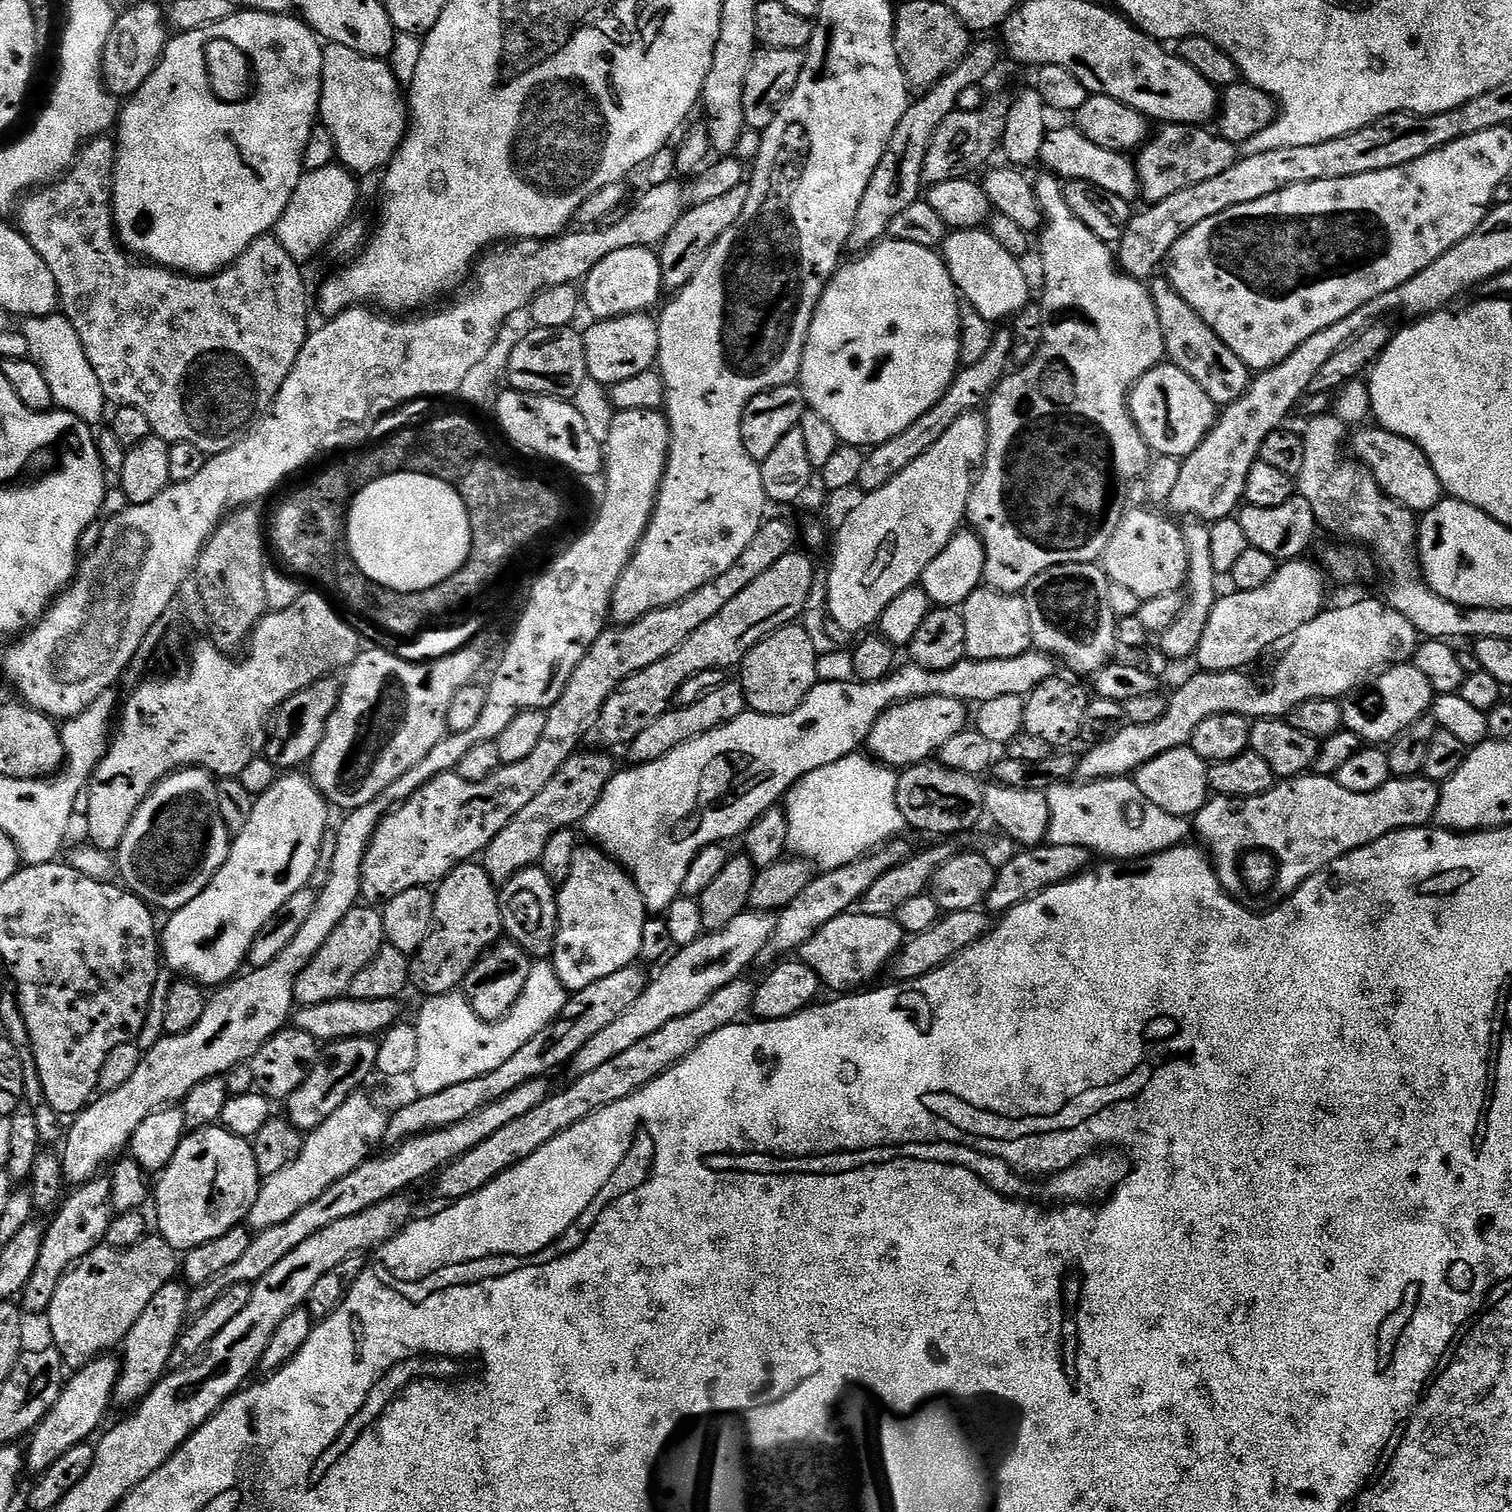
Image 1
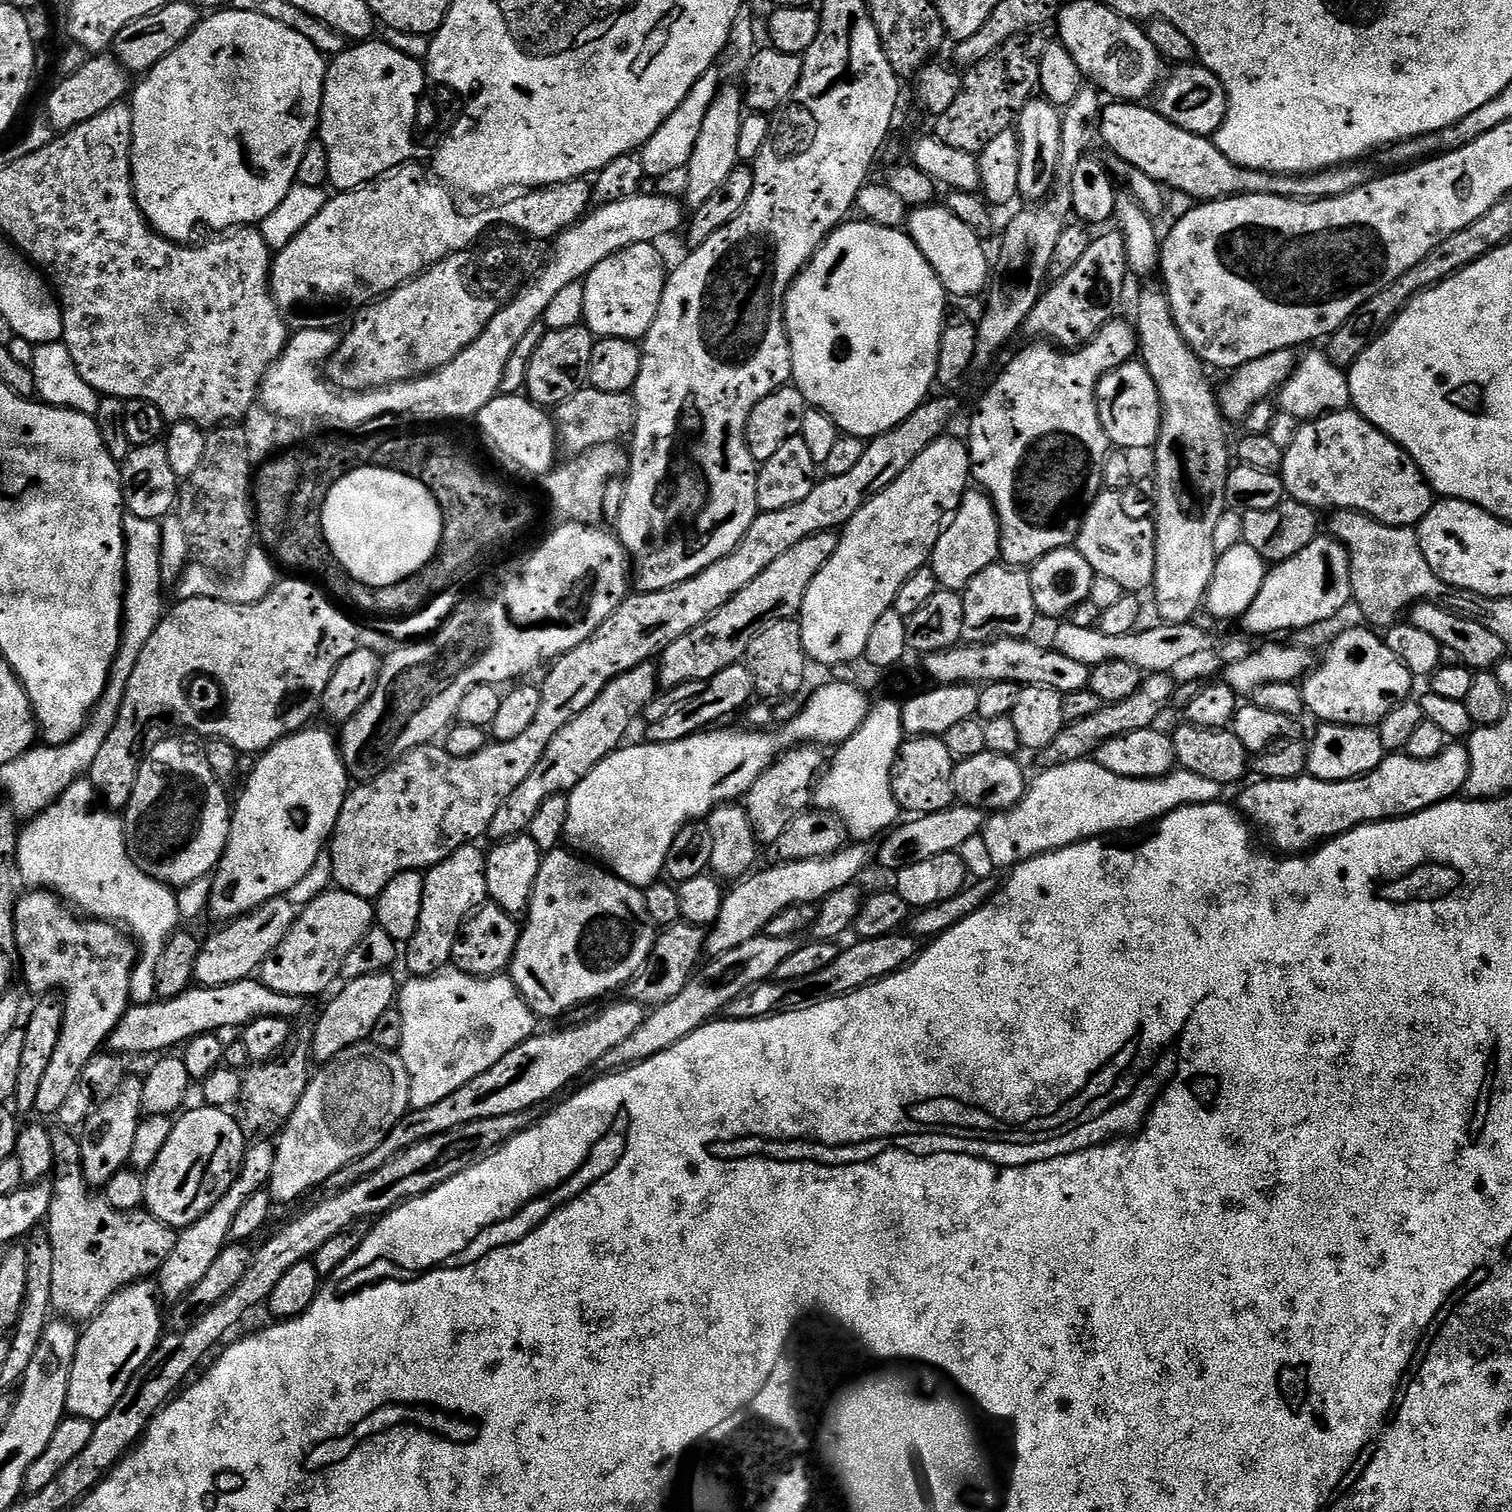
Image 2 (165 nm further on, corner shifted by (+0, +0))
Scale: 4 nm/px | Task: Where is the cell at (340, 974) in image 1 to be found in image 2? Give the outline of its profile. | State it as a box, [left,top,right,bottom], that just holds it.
[262,890,378,998]

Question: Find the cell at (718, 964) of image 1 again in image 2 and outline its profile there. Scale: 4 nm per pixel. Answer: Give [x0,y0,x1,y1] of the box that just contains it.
[706,842,869,958]

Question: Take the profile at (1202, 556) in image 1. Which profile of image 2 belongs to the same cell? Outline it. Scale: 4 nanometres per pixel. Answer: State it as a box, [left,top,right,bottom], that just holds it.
[1136,282,1230,624]

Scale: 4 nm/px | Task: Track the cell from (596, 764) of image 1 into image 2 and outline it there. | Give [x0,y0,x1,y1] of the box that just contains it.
[487,662,658,842]

